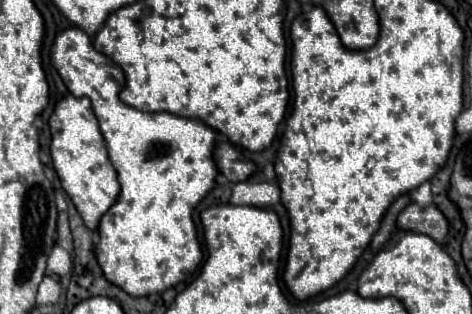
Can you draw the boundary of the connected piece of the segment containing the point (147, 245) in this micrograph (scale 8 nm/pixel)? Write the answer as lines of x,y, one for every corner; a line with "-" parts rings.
68,28
56,36
52,46
52,60
68,90
76,98
86,96
92,102
94,114
100,122
100,130
108,146
110,162
118,172
118,182
122,188
116,204
102,216
98,228
100,244
96,246
96,256
104,276
130,296
158,294
184,282
190,274
196,272
204,258
192,212
216,184
216,130
196,118
182,118
176,114
144,114
132,106
126,106
120,100
120,92
126,84
124,70
108,56
94,50
88,34
80,28

